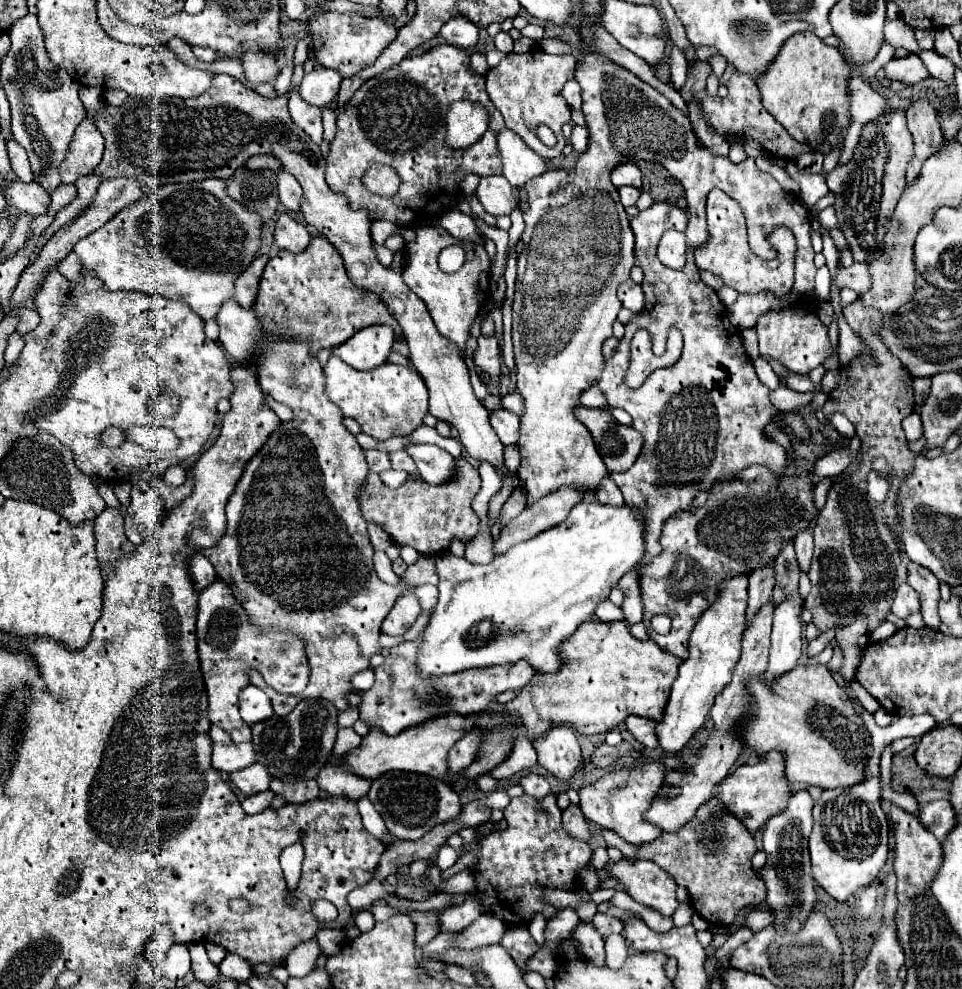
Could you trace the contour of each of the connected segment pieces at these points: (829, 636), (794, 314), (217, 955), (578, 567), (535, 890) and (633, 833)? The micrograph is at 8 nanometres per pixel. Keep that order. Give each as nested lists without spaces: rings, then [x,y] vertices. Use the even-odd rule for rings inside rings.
[[[829,630],[829,632],[823,632],[819,638],[811,640],[811,642],[807,644],[807,648],[805,648],[805,654],[807,654],[809,658],[817,656],[817,654],[819,654],[819,652],[833,640],[833,634],[835,634],[835,630]]]
[[[801,298],[789,304],[781,304],[781,310],[769,310],[767,314],[761,316],[755,324],[755,330],[759,334],[761,358],[779,360],[783,368],[787,368],[787,372],[809,374],[813,368],[823,364],[827,358],[835,356],[835,350],[829,340],[829,328],[821,324],[817,316],[817,306],[815,306],[815,316],[809,316],[811,308],[813,304]]]
[[[210,942],[205,943],[205,948],[209,959],[216,965],[219,965],[227,954],[227,951],[222,946]]]
[[[599,502],[577,504],[569,518],[535,538],[511,546],[505,554],[495,556],[487,566],[477,566],[451,552],[439,554],[439,602],[429,616],[423,640],[417,652],[417,668],[423,678],[463,672],[469,668],[485,668],[495,664],[511,664],[527,658],[537,672],[557,672],[561,668],[559,644],[569,638],[579,622],[595,614],[599,602],[607,600],[611,588],[621,576],[641,562],[645,554],[645,526],[641,510],[623,506],[605,506]]]
[[[527,794],[519,798],[511,798],[511,804],[505,808],[505,820],[507,828],[503,832],[491,832],[479,842],[479,852],[477,852],[477,862],[471,868],[471,874],[475,878],[475,888],[477,896],[481,900],[483,912],[491,914],[499,920],[505,922],[507,928],[527,928],[535,914],[543,914],[545,920],[555,918],[557,908],[547,904],[543,898],[543,888],[557,888],[557,890],[577,890],[575,886],[579,884],[579,870],[589,864],[593,850],[585,842],[575,842],[561,824],[561,810],[557,806],[557,796],[547,794],[541,800],[531,798]],[[535,806],[543,806],[547,812],[537,812]],[[501,906],[511,914],[511,916],[501,916]]]
[[[661,760],[607,772],[599,782],[581,790],[581,812],[585,814],[587,820],[595,822],[601,828],[613,830],[633,846],[649,844],[657,840],[663,832],[659,830],[659,826],[647,822],[643,814],[649,810],[651,802],[659,796],[659,790],[665,786],[665,778],[667,778],[667,770]]]

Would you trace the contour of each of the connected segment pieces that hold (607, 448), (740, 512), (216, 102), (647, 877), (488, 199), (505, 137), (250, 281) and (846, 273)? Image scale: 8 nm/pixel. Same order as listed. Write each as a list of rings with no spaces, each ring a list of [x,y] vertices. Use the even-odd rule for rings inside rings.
[[[577,408],[575,416],[593,434],[595,446],[609,472],[629,470],[641,454],[643,436],[631,426],[621,426],[607,410]]]
[[[811,404],[797,410],[807,422],[807,440],[795,438],[795,434],[787,430],[783,412],[773,418],[787,434],[793,448],[793,458],[787,458],[783,474],[775,474],[767,470],[767,466],[751,466],[741,470],[735,478],[719,480],[709,492],[699,492],[689,510],[679,510],[665,522],[659,538],[663,552],[649,564],[639,566],[643,624],[649,638],[655,640],[661,650],[687,658],[687,638],[699,614],[711,606],[715,594],[719,594],[719,582],[723,582],[727,574],[743,574],[743,570],[751,574],[757,566],[763,566],[763,562],[773,562],[783,546],[795,540],[795,534],[803,530],[803,526],[811,526],[817,518],[817,508],[813,504],[815,482],[811,482],[809,470],[821,456],[849,446],[849,440],[831,424],[819,422]],[[655,614],[671,618],[669,634],[655,634],[651,630],[651,618]]]
[[[217,74],[211,80],[211,88],[205,90],[197,98],[127,98],[121,106],[107,106],[95,116],[95,126],[105,138],[105,154],[101,164],[93,170],[101,180],[107,178],[117,178],[117,176],[127,176],[135,178],[141,186],[153,188],[153,186],[163,186],[163,184],[173,184],[173,182],[195,182],[195,180],[205,180],[205,178],[231,178],[237,168],[245,164],[249,156],[255,154],[265,154],[271,152],[283,162],[283,168],[297,178],[297,182],[303,188],[303,204],[301,212],[303,218],[307,220],[309,226],[319,230],[341,254],[345,270],[349,278],[353,280],[355,286],[373,290],[375,294],[381,296],[383,304],[387,310],[395,316],[395,320],[401,324],[407,346],[409,346],[409,358],[419,376],[423,378],[427,390],[429,390],[429,412],[443,422],[449,422],[451,426],[457,428],[459,432],[459,442],[467,450],[467,454],[479,462],[489,462],[495,470],[515,476],[503,462],[503,444],[497,438],[495,430],[489,424],[489,412],[483,408],[483,404],[475,398],[471,382],[469,382],[469,370],[463,360],[463,354],[457,344],[451,340],[443,338],[427,310],[423,306],[423,300],[417,298],[405,284],[399,272],[385,268],[379,264],[375,250],[373,250],[373,240],[371,240],[371,220],[367,216],[367,210],[351,210],[347,206],[347,198],[341,194],[331,192],[331,188],[325,182],[325,158],[315,142],[311,142],[309,134],[305,134],[299,126],[291,122],[291,116],[287,112],[287,94],[281,98],[263,98],[251,88],[247,88],[243,82],[239,82],[233,76],[227,74]]]
[[[621,858],[611,864],[613,878],[621,880],[627,894],[643,906],[657,910],[661,916],[673,916],[677,902],[677,884],[663,868],[649,860],[637,860],[635,864]]]
[[[481,178],[477,188],[477,198],[483,204],[485,212],[493,216],[511,214],[517,208],[517,198],[513,194],[513,188],[503,178]]]
[[[505,128],[497,136],[497,144],[503,158],[503,176],[511,182],[511,186],[523,186],[545,172],[545,160],[529,150],[513,130]]]
[[[257,256],[249,268],[245,268],[245,272],[237,278],[235,282],[235,300],[243,306],[243,308],[251,308],[257,300],[257,288],[259,288],[259,280],[261,274],[265,270],[265,264],[269,262],[269,256]]]
[[[855,262],[849,268],[841,268],[837,272],[837,284],[839,284],[839,288],[847,286],[847,288],[855,290],[859,296],[865,294],[871,288],[871,274],[867,270],[867,264]]]

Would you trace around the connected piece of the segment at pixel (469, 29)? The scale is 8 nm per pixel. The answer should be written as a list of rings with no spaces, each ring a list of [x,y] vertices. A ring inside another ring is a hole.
[[[457,16],[457,18],[451,18],[443,28],[441,28],[441,38],[451,44],[451,46],[457,46],[457,48],[475,48],[477,44],[477,38],[479,38],[479,28],[469,22],[467,18],[463,16]]]

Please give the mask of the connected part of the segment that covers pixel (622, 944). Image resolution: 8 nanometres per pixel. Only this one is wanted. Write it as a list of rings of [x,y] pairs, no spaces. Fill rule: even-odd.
[[[621,934],[617,936],[607,936],[605,938],[605,954],[607,954],[607,966],[617,970],[623,966],[627,954],[629,954],[629,948],[627,948],[627,942]]]

